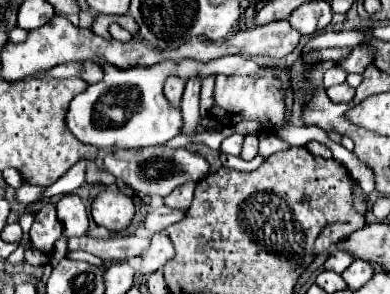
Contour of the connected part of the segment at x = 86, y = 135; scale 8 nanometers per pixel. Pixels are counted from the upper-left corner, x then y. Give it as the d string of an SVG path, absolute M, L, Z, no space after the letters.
M231 55L215 61L161 61L151 67L131 67L131 69L117 69L113 65L105 67L105 77L101 83L89 85L83 93L75 95L69 103L65 121L69 131L81 141L103 147L149 147L161 145L175 135L179 135L181 115L179 109L171 107L163 95L163 83L169 75L177 75L181 79L199 77L205 79L213 73L227 73L227 75L251 75L259 67L253 59L245 55Z

